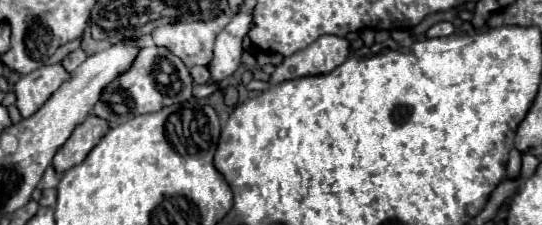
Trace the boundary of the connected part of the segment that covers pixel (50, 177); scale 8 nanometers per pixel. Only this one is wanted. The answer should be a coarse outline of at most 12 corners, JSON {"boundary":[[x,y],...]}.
{"boundary":[[51,165],[39,181],[39,189],[57,187],[57,173]]}

